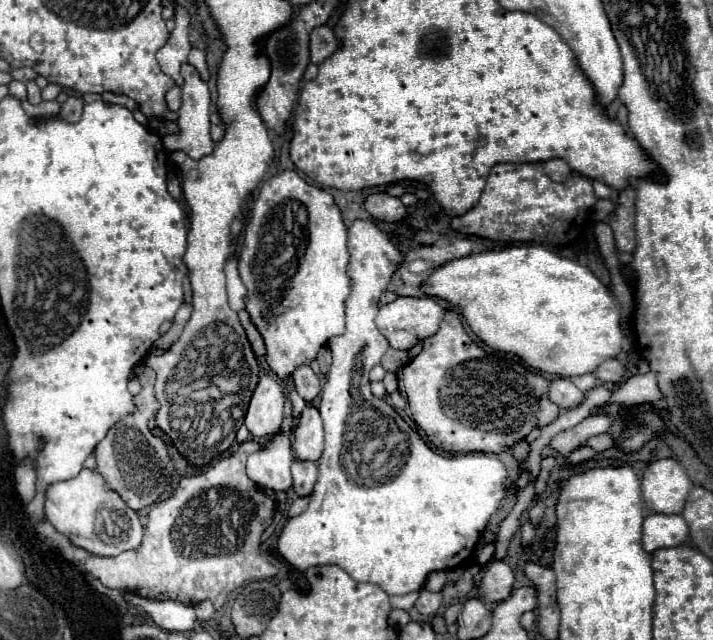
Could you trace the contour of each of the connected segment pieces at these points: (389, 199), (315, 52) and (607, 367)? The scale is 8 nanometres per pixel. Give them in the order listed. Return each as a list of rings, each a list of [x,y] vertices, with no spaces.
[[[373,192],[365,198],[365,210],[381,222],[399,222],[405,214],[407,208],[403,202],[387,192]]]
[[[317,26],[311,30],[311,62],[321,64],[339,48],[339,40],[335,38],[329,26]]]
[[[611,358],[611,360],[605,360],[597,370],[595,370],[597,378],[607,382],[607,384],[619,384],[625,376],[625,368],[623,364],[617,360],[617,358]]]

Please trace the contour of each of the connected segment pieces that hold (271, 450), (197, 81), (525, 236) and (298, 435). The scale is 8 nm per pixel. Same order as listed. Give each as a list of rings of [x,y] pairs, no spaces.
[[[287,402],[281,432],[275,434],[273,440],[263,446],[263,450],[251,454],[247,460],[247,474],[261,488],[279,492],[279,490],[289,490],[293,486],[293,480],[291,480],[293,452],[291,452],[291,440],[289,440],[291,426],[293,426],[291,402]]]
[[[183,64],[181,68],[181,76],[185,78],[185,84],[181,88],[183,92],[183,106],[179,110],[179,118],[177,118],[177,124],[179,124],[179,134],[171,134],[171,136],[165,136],[163,138],[163,144],[167,150],[183,150],[185,154],[189,154],[193,160],[199,160],[207,154],[213,152],[213,140],[209,136],[209,106],[211,106],[211,94],[209,94],[209,88],[207,84],[201,80],[199,72],[195,66],[191,64]]]
[[[533,162],[533,164],[497,164],[493,166],[489,178],[487,178],[487,186],[481,194],[479,204],[469,210],[463,216],[455,216],[451,220],[451,226],[457,232],[463,234],[473,234],[479,238],[489,238],[495,242],[535,242],[535,244],[557,244],[557,236],[563,234],[569,224],[573,222],[573,218],[577,216],[577,212],[581,210],[589,210],[593,204],[597,202],[595,194],[593,194],[593,186],[591,180],[579,174],[573,174],[569,180],[565,182],[553,182],[545,172],[543,172],[543,164],[541,162]]]
[[[305,402],[295,424],[293,452],[299,460],[319,460],[323,452],[323,422],[313,402]]]

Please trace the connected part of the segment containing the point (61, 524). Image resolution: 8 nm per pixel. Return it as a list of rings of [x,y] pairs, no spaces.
[[[83,468],[79,476],[71,480],[47,486],[45,516],[57,532],[65,534],[73,544],[97,556],[117,556],[123,550],[137,548],[143,536],[137,512],[127,508],[115,490],[107,488],[107,480],[97,470],[89,468]]]

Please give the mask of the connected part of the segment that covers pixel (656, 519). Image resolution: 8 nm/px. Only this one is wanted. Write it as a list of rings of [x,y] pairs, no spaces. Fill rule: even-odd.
[[[649,514],[643,522],[643,548],[647,552],[679,546],[687,540],[687,536],[687,522],[679,514]]]

